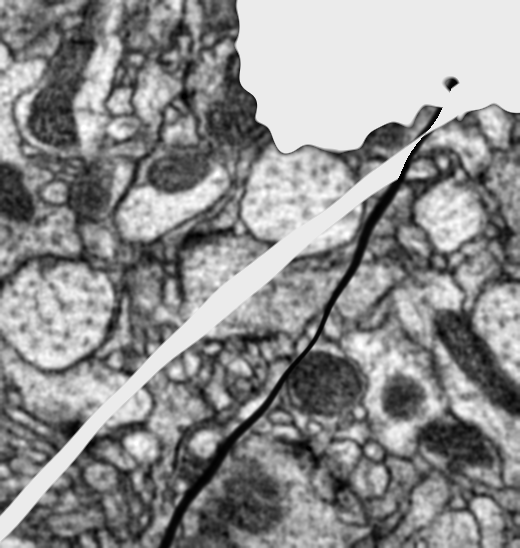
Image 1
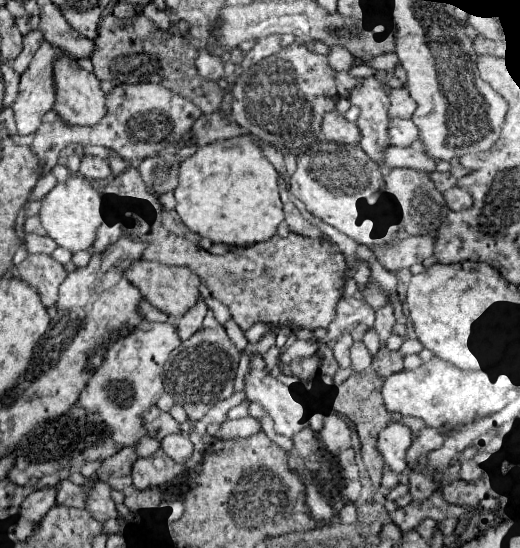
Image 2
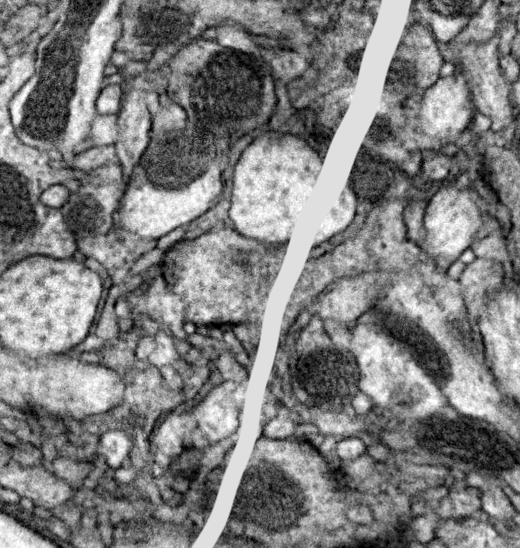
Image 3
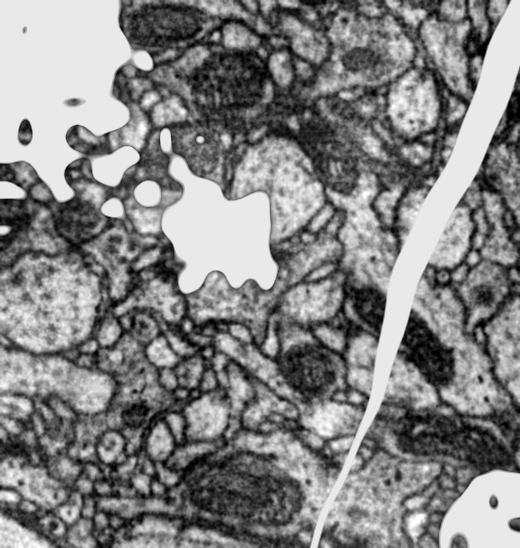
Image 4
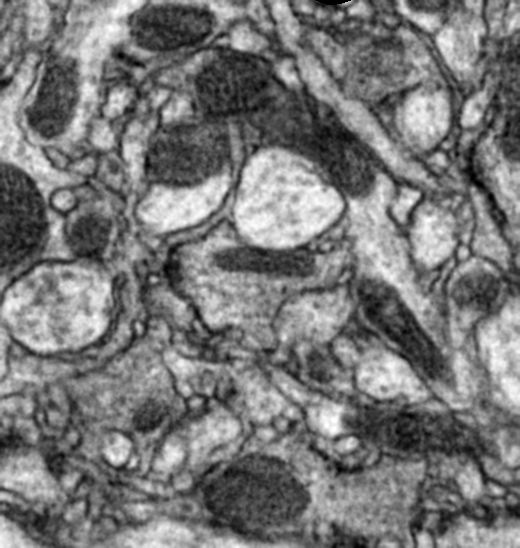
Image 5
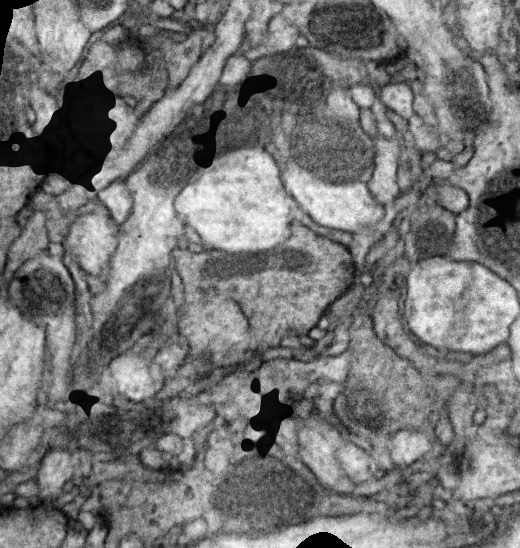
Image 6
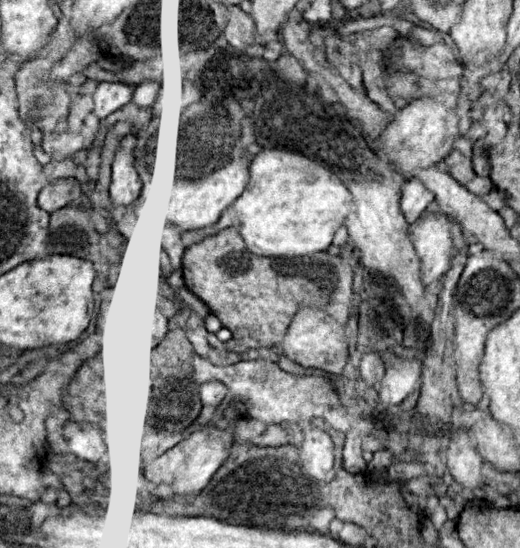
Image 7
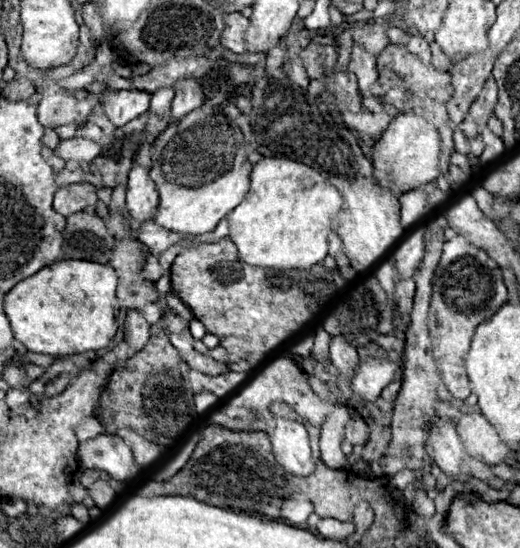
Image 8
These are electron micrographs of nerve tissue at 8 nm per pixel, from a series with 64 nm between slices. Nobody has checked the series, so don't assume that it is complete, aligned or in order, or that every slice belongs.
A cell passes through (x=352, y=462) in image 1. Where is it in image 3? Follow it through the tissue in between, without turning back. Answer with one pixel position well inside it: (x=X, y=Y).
(x=351, y=447)

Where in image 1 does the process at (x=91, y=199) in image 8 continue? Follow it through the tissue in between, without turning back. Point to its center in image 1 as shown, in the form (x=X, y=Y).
(x=57, y=193)

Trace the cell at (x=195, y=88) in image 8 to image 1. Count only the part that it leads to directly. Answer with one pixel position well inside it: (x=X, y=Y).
(x=183, y=134)

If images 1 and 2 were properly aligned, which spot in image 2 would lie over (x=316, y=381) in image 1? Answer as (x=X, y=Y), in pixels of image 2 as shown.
(x=209, y=371)

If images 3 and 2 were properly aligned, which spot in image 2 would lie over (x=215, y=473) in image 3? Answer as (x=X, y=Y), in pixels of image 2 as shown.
(x=296, y=476)

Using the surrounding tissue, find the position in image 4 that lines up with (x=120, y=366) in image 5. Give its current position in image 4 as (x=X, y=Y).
(x=109, y=361)

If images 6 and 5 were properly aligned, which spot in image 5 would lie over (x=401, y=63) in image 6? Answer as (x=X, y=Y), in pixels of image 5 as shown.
(x=118, y=63)

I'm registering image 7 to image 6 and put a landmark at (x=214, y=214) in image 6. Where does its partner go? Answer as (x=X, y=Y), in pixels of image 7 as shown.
(x=317, y=215)

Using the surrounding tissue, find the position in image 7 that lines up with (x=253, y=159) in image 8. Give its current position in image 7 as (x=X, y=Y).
(x=252, y=150)

